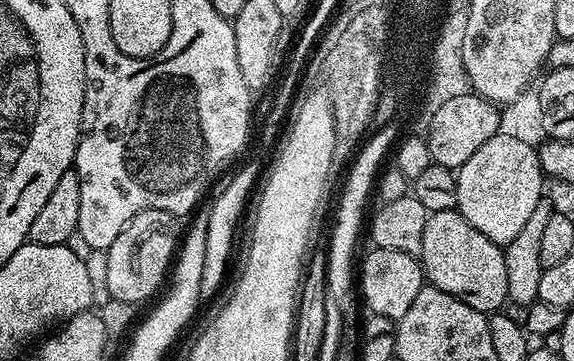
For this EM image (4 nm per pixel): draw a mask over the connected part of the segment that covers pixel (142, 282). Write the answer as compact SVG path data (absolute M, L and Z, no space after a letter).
M145 210L129 221L121 230L121 234L117 234L115 241L105 249L105 278L109 278L109 294L112 300L139 306L142 305L142 300L149 299L159 287L164 287L181 244L179 224L180 217L174 216L172 212Z

